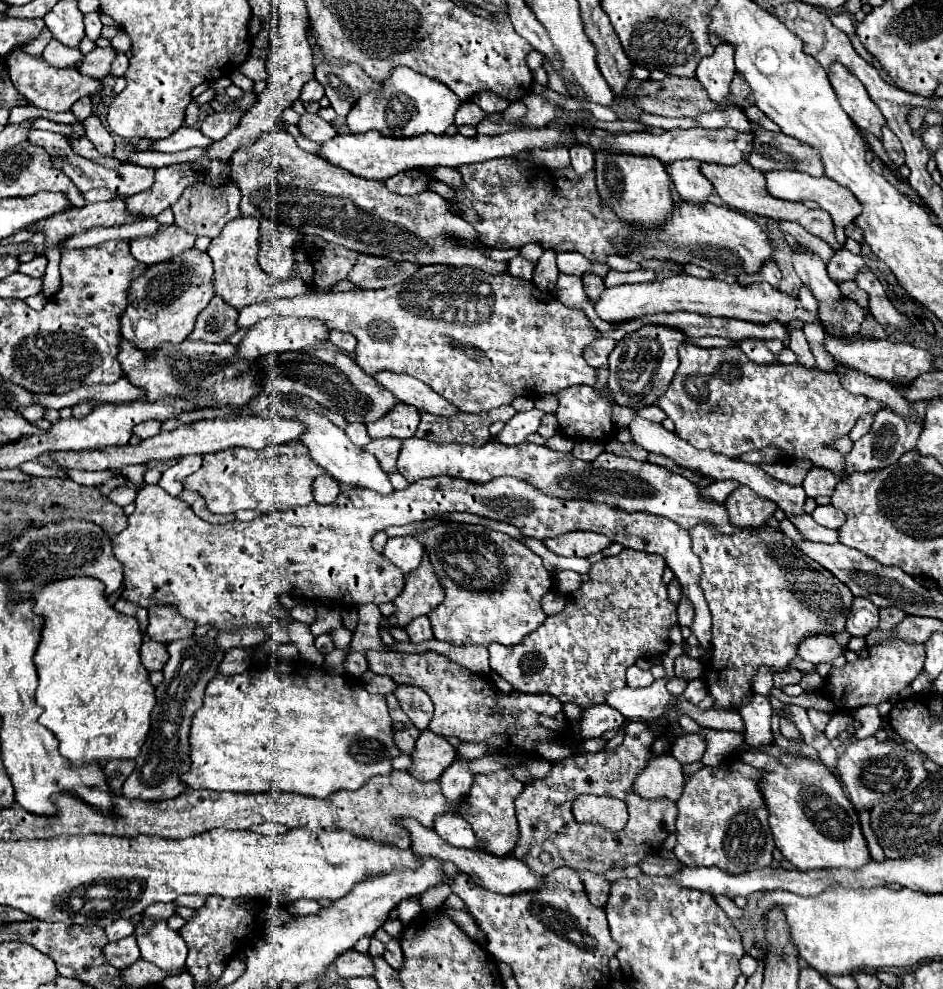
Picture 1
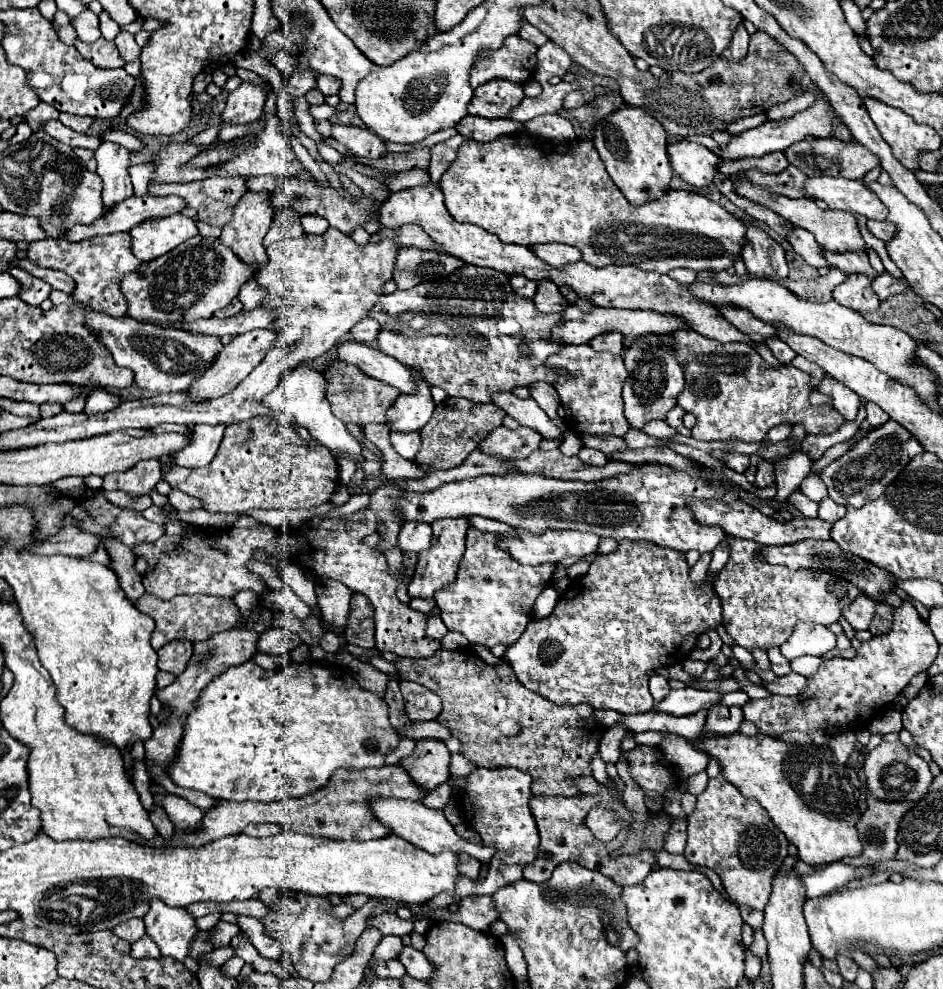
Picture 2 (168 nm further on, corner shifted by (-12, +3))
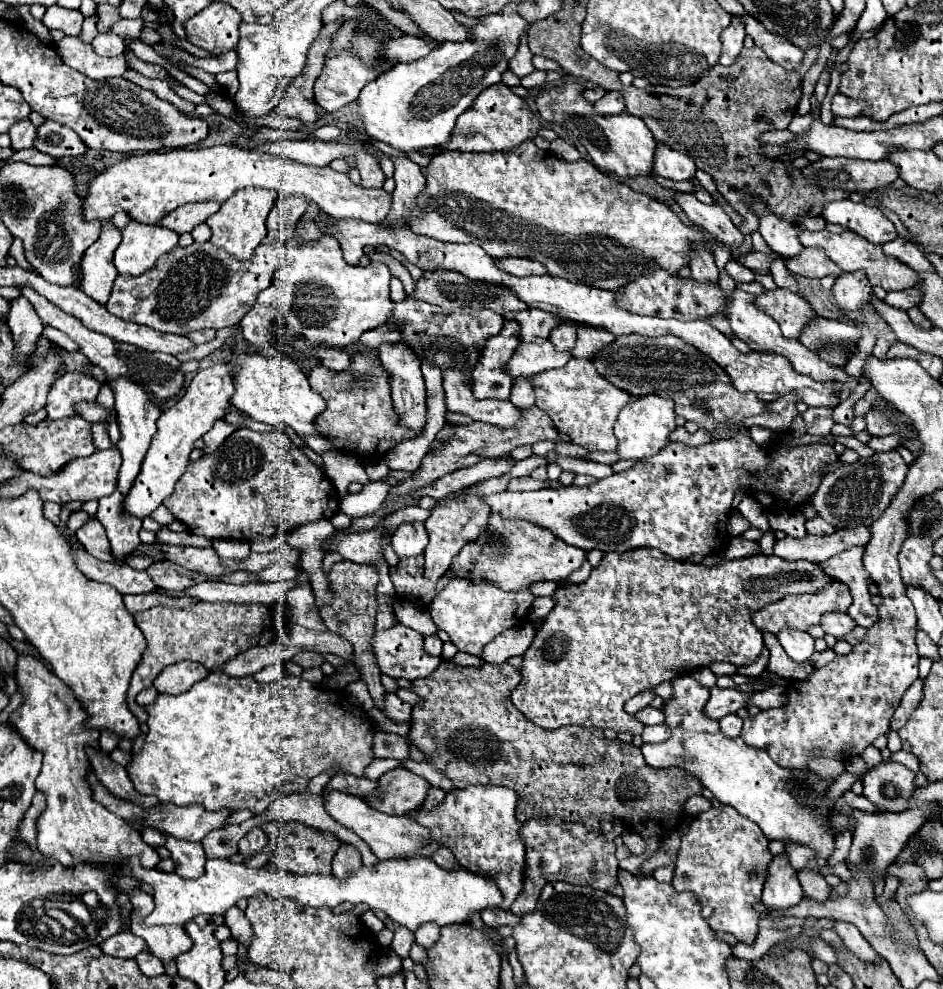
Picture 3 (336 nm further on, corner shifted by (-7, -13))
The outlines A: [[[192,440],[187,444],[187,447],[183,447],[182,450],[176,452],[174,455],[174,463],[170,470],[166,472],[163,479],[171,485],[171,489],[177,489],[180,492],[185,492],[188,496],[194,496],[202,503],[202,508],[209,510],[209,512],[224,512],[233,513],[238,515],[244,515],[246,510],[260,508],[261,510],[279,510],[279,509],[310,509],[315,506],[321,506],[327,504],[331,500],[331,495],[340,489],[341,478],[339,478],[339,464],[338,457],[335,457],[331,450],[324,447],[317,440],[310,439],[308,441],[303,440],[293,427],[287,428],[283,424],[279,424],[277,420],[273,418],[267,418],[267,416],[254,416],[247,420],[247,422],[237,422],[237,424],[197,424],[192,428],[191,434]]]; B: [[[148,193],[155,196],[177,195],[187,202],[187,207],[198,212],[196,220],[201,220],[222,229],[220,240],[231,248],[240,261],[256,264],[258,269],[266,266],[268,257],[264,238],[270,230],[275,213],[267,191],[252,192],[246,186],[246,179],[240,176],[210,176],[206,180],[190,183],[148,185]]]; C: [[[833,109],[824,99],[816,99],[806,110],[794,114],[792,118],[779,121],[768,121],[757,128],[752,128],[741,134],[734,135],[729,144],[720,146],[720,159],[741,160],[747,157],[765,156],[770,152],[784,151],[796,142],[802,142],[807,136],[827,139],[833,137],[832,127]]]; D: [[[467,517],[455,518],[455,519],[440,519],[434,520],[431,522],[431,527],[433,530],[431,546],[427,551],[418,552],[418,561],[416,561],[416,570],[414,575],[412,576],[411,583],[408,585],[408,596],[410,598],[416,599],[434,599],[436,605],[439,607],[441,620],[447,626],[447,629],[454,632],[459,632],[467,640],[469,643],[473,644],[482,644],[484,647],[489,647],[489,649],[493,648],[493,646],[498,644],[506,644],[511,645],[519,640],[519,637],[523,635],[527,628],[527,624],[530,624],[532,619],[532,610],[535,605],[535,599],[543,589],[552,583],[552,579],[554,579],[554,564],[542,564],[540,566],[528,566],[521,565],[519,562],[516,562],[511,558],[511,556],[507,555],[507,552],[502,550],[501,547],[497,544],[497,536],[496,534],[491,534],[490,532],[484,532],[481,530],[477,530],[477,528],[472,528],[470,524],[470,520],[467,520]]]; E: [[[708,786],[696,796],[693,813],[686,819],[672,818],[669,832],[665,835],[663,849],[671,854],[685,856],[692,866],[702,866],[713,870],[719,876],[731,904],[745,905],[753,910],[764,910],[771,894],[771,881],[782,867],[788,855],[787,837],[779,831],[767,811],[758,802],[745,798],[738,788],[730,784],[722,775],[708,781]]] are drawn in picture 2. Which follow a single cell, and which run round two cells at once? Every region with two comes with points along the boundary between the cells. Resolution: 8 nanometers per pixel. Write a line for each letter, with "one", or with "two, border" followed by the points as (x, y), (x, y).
A: two, border (226, 425), (222, 440), (208, 463), (203, 466), (193, 467), (173, 464)
B: two, border (248, 190), (231, 207), (232, 214), (230, 220), (221, 228)
C: one
D: two, border (471, 528), (464, 537), (464, 551), (454, 581), (438, 589), (433, 594), (434, 598)
E: two, border (686, 820), (687, 825), (685, 829), (687, 837), (683, 854)

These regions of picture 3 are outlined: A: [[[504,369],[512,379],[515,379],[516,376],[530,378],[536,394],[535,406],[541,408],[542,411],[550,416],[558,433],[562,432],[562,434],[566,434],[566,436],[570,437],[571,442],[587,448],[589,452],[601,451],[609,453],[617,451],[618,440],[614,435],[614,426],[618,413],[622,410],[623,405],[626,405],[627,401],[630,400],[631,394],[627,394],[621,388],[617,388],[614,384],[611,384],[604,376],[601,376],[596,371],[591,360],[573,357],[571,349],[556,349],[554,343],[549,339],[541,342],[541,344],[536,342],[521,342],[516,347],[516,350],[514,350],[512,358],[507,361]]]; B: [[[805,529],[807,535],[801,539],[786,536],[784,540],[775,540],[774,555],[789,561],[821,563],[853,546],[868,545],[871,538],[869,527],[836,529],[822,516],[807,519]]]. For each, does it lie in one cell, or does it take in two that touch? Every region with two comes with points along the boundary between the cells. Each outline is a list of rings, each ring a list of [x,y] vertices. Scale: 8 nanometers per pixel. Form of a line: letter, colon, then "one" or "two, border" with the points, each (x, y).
A: two, border (572, 356), (564, 365), (539, 371), (530, 378)
B: two, border (836, 529), (823, 535), (807, 534)

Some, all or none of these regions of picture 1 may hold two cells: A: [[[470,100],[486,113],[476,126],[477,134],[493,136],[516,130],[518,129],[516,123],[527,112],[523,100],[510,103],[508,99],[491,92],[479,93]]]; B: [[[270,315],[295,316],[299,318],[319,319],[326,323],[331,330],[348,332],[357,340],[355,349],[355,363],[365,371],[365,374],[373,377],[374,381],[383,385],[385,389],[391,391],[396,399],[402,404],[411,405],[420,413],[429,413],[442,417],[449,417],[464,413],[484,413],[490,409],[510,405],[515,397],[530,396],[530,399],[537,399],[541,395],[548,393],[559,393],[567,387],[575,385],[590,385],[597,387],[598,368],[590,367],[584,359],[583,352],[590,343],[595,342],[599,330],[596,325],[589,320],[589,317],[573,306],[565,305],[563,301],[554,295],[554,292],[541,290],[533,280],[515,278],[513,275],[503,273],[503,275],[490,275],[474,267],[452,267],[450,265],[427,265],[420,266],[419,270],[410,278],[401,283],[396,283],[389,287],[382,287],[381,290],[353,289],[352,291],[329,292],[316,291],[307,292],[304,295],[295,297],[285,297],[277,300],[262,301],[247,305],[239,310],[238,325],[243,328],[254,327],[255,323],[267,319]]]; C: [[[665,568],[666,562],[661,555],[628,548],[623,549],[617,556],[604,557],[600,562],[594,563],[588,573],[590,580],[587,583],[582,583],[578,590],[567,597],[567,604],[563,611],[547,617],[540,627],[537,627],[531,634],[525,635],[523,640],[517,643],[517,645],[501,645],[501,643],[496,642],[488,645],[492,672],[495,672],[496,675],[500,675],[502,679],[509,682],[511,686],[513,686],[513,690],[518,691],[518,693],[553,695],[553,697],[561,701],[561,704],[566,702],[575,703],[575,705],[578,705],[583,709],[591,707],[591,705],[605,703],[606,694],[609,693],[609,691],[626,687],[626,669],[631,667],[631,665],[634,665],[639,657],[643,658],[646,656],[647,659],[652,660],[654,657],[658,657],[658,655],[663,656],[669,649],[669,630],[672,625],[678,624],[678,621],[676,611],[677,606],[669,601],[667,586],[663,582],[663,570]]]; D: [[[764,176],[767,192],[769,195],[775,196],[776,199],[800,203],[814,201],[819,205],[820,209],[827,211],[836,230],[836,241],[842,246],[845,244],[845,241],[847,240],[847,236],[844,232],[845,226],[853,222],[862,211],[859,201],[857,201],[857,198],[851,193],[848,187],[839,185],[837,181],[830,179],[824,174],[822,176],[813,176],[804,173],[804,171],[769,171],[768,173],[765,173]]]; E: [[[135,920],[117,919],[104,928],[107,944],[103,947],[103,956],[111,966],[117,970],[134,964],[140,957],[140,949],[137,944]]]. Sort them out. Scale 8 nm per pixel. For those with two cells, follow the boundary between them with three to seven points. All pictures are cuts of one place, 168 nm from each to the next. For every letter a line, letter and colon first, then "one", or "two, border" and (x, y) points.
A: two, border (510, 103), (501, 112), (486, 114)
B: two, border (373, 377), (380, 370), (409, 374), (425, 382), (438, 394), (450, 400), (461, 412)
C: one
D: one
E: two, border (136, 933), (134, 932), (126, 937), (108, 942)

